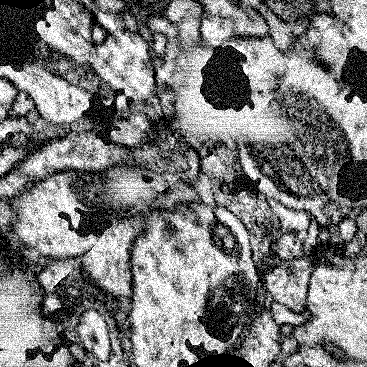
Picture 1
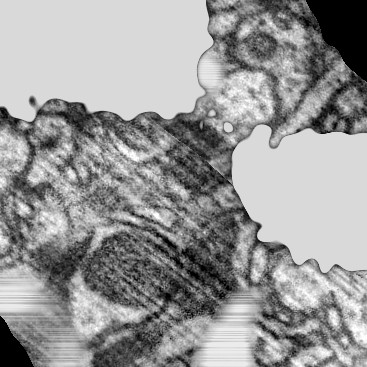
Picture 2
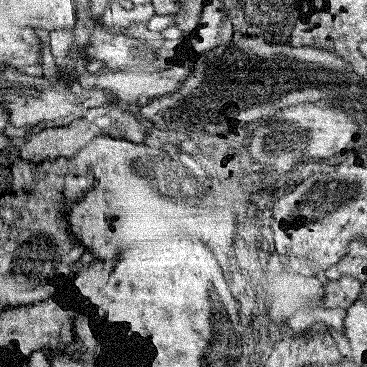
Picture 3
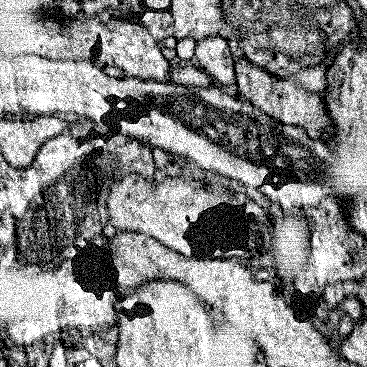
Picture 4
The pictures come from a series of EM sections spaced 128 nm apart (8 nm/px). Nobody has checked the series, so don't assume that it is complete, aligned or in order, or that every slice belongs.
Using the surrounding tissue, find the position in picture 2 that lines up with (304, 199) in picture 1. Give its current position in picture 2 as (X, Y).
(97, 229)

